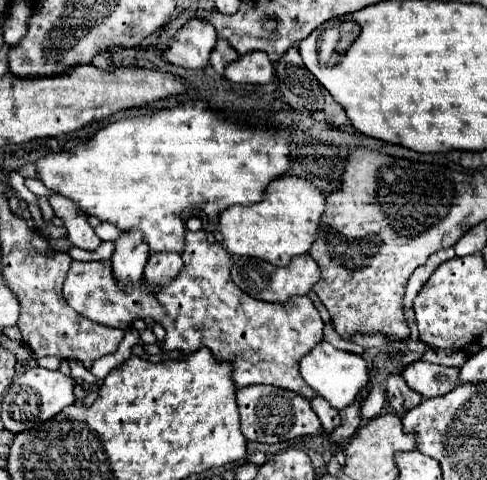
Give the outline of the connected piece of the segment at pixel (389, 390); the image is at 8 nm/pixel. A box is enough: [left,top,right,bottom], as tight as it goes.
[385,373,423,413]

